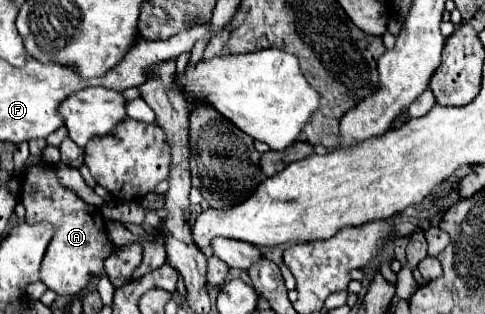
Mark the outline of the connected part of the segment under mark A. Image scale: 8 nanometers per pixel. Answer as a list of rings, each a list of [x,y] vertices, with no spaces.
[[[48,166],[28,168],[22,178],[20,202],[26,208],[28,224],[50,222],[52,226],[56,226],[56,234],[40,266],[40,282],[44,282],[48,290],[56,292],[58,296],[80,294],[92,278],[102,274],[104,260],[114,250],[114,244],[110,242],[104,230],[104,218],[100,210],[96,206],[86,204],[72,190],[60,186],[54,176],[54,170]]]

